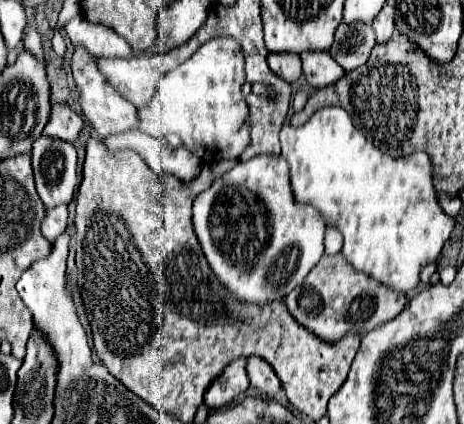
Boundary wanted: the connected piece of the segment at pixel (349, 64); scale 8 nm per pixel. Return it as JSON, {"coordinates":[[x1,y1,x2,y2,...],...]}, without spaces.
{"coordinates":[[340,23,334,33,334,43,330,47,330,55,344,67,344,71,354,71,370,57,372,47,376,45,374,31,370,25,356,23]]}

